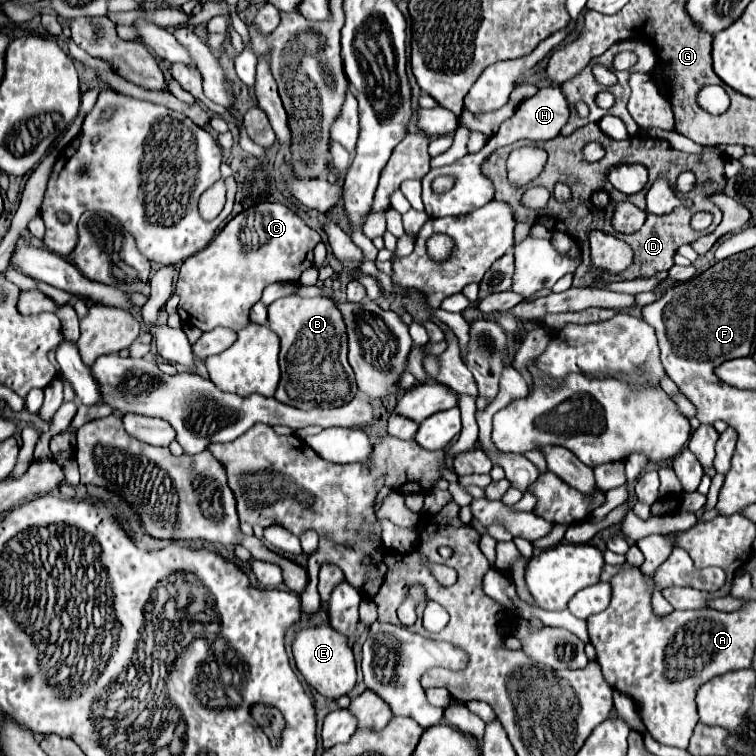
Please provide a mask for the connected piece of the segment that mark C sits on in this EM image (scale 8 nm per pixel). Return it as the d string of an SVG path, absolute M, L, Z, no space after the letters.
M259 203L259 205L253 205L253 207L245 209L245 211L241 211L239 215L235 215L235 217L223 227L223 231L211 241L211 245L207 245L207 249L201 249L195 257L189 257L187 261L183 261L181 271L179 271L179 279L177 279L177 285L175 285L175 293L181 297L179 307L177 307L179 317L183 319L183 323L195 325L195 327L201 329L201 331L211 331L211 329L215 329L215 327L227 327L227 329L235 329L235 331L243 329L243 327L249 323L249 309L261 299L261 293L263 293L263 289L265 289L267 285L271 285L271 283L275 283L275 281L297 281L299 275L301 275L305 269L309 269L309 267L313 265L313 249L315 249L315 245L317 245L319 241L321 241L319 233L317 233L315 229L307 227L305 221L303 221L295 211L291 211L289 207L285 207L285 205L281 205L281 203Z

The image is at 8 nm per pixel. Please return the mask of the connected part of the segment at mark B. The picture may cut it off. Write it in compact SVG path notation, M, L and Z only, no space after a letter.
M299 295L281 297L267 307L267 323L281 339L281 381L275 399L309 411L317 407L339 407L355 397L357 385L347 377L351 367L347 365L345 323L331 299L303 299Z

